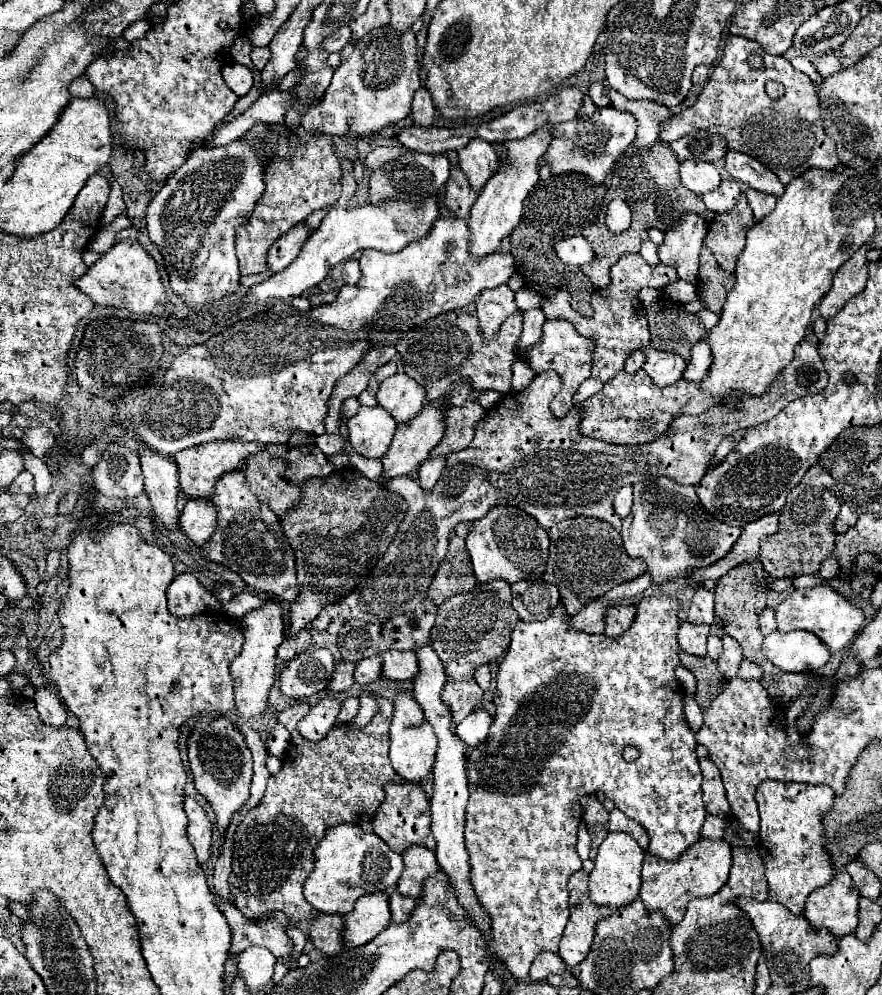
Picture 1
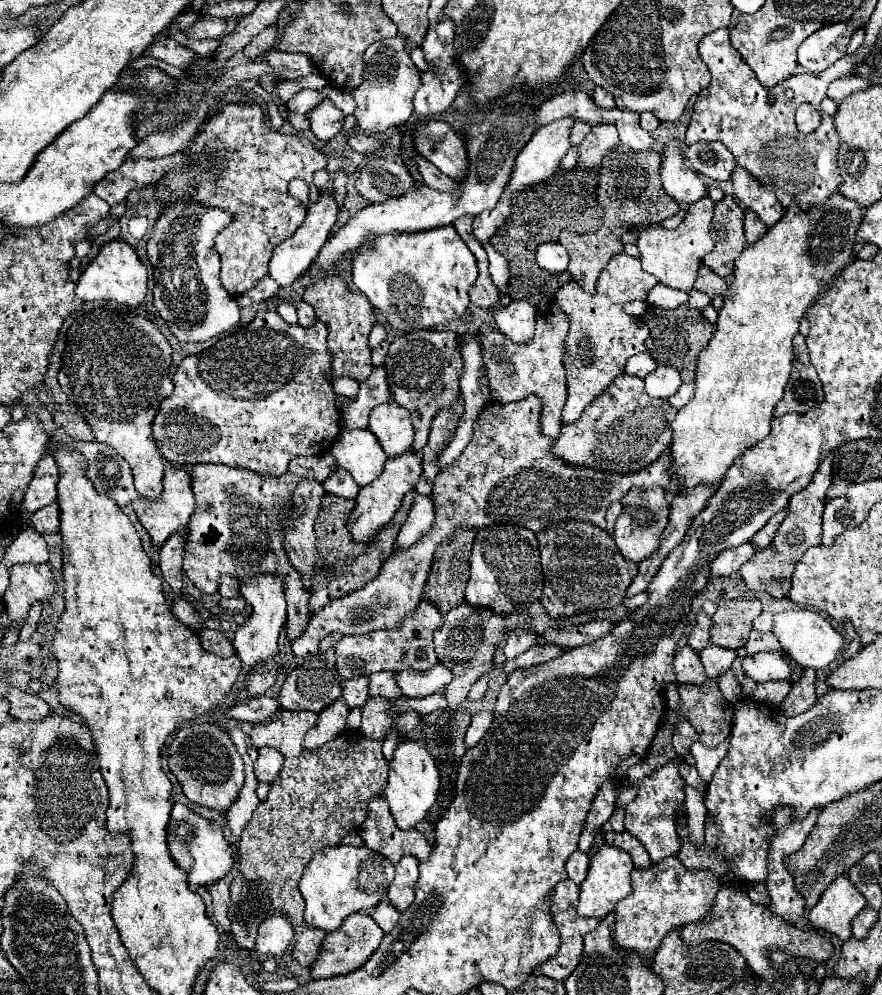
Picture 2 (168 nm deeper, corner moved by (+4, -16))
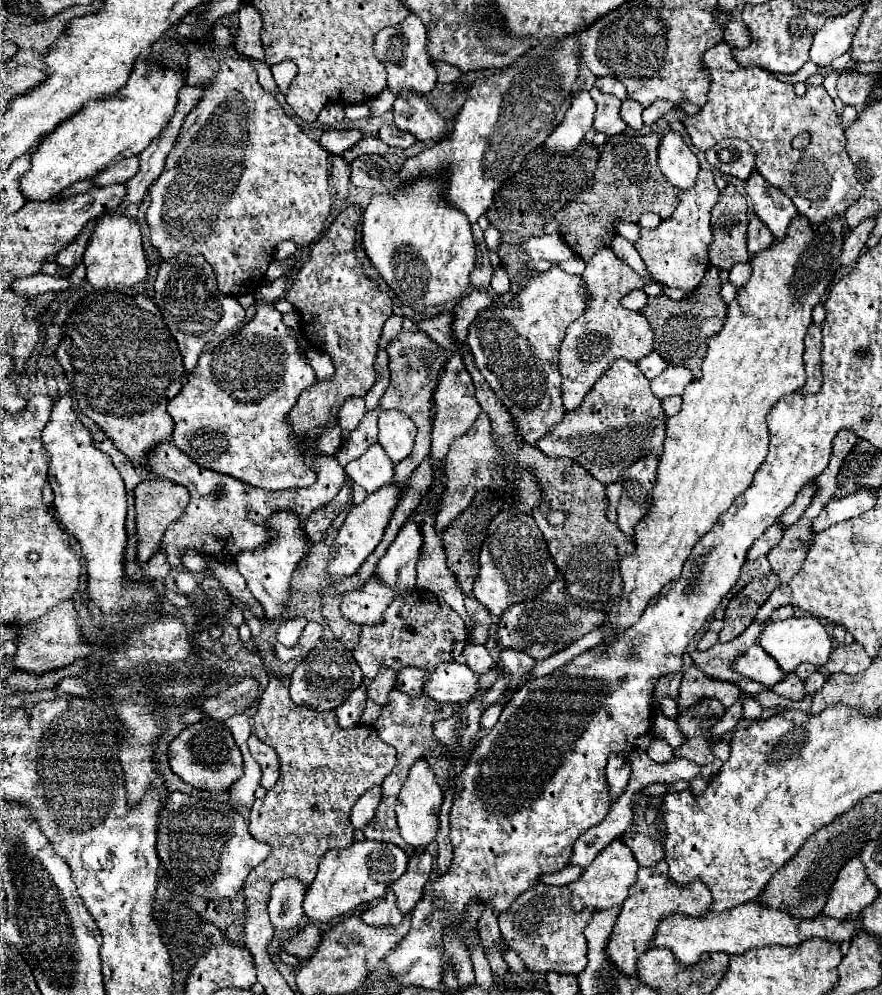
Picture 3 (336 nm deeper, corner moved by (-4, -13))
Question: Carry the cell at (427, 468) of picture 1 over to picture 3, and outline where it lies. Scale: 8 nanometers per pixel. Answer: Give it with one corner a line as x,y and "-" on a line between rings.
407,521
377,563
375,575
399,595
415,591
415,565
419,559
421,543
423,537
419,533
419,527
415,525
415,521

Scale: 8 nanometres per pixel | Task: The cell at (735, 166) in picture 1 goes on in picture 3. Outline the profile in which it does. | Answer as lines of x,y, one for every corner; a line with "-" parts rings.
757,171
747,181
747,195
751,197
755,215
769,227
775,239
783,239
791,219
797,215
793,201
783,191
767,185

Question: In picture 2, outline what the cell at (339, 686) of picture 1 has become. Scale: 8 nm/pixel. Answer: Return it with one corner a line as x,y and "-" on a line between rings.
357,676
357,678
351,678
343,684
343,702
349,706
349,708
355,708
355,706
363,706
369,698
369,688
367,688
367,676

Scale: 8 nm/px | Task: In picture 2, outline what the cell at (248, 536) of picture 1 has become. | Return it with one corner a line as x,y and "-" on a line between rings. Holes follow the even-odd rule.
331,452
321,456
299,456
291,460
287,472
283,476
263,476
259,472
251,472
247,468
231,468
217,464
199,464
199,466
183,466
193,476
193,492
197,500
197,510
191,516
191,524
187,526
187,548
183,560
183,572
187,578
203,592
215,594
219,590
219,578
251,578
261,574
279,576
285,582
285,598
287,598
287,638
295,640
301,636
309,622
307,612
307,590
301,582
301,574
289,564
289,558
283,550
279,514
285,508
283,498
291,498
291,490
303,478
315,478
323,482
335,458
-
237,498
261,498
259,508
243,510
245,506
237,506

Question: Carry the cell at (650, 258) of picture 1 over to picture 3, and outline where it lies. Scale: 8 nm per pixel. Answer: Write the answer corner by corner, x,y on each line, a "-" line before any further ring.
619,221
619,223
615,225
615,229
617,229
617,233
619,233
621,237
629,239
631,243
639,239
639,225
635,225
635,223
625,223
625,221

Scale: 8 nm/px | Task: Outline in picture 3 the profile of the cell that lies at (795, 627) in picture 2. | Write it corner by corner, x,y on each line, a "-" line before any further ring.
805,615
805,617
791,617
785,621
769,621
761,635
759,635
759,645
767,655
771,655
779,667
785,673
793,673
801,663
811,663
811,665
825,665
831,653
831,637
821,625
819,619

